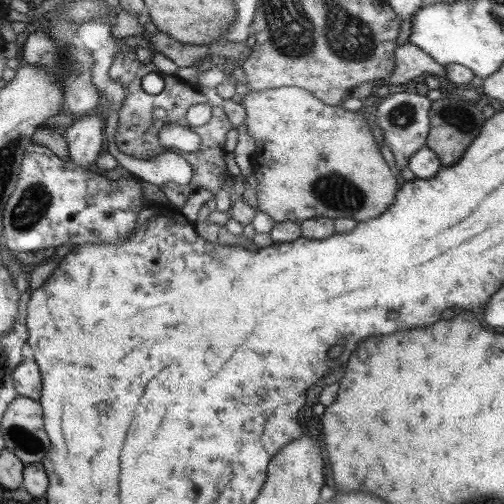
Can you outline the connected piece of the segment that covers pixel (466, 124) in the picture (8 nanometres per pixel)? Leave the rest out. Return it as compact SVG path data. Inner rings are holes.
M439 97L430 102L428 119L429 130L424 147L436 155L443 167L448 167L462 158L473 138L480 133L486 118L481 114L481 110L475 108L475 104Z

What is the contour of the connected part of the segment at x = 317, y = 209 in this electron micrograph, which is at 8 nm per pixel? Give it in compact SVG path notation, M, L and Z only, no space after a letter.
M291 86L261 92L248 91L241 98L240 105L246 114L246 132L255 140L255 150L250 155L250 166L257 201L256 209L267 214L275 223L289 221L299 225L314 216L341 216L361 222L367 218L377 218L394 201L398 189L397 180L393 176L393 170L382 158L375 138L361 113L348 111L340 105L323 104L311 93Z

